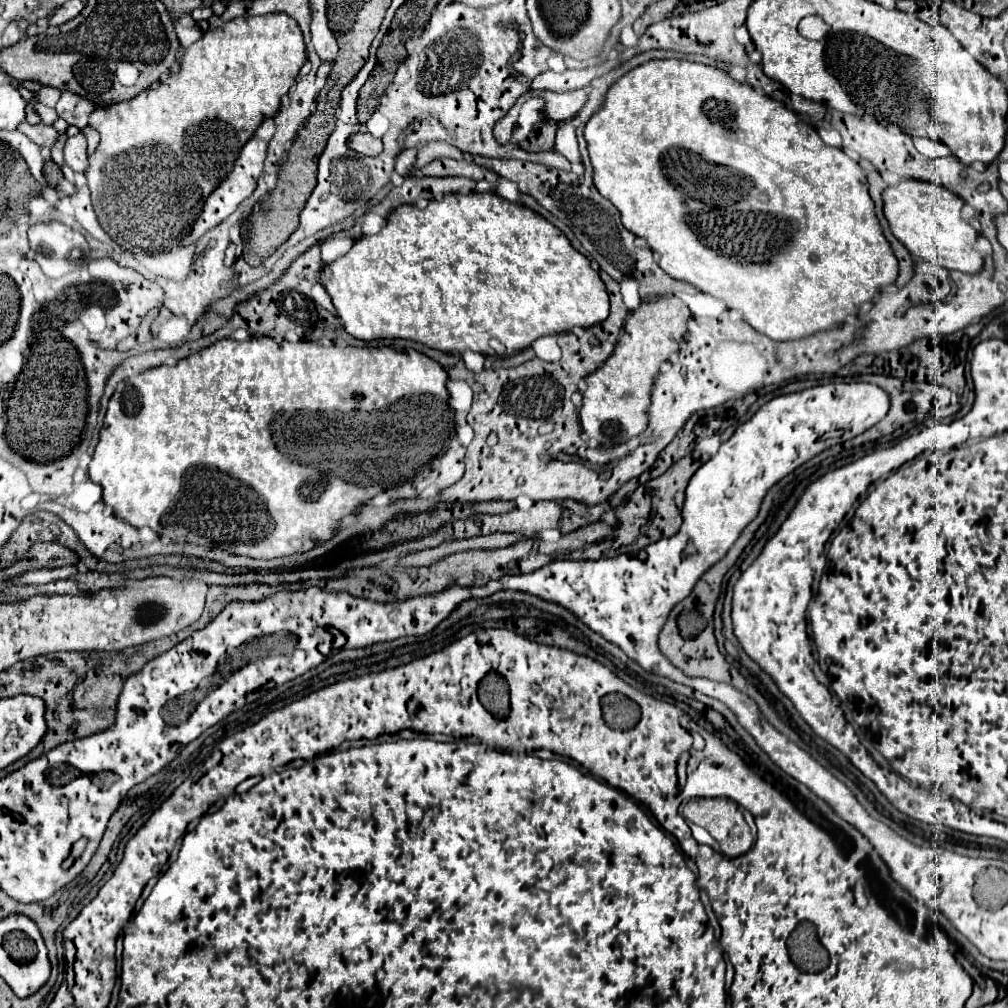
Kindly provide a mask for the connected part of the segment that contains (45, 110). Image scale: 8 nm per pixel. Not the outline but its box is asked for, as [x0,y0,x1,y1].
[33,101,57,125]

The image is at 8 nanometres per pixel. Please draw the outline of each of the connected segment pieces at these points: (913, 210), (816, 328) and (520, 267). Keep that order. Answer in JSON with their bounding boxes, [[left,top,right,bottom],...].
[[883,179,983,273],[585,59,899,339],[321,191,609,355]]

